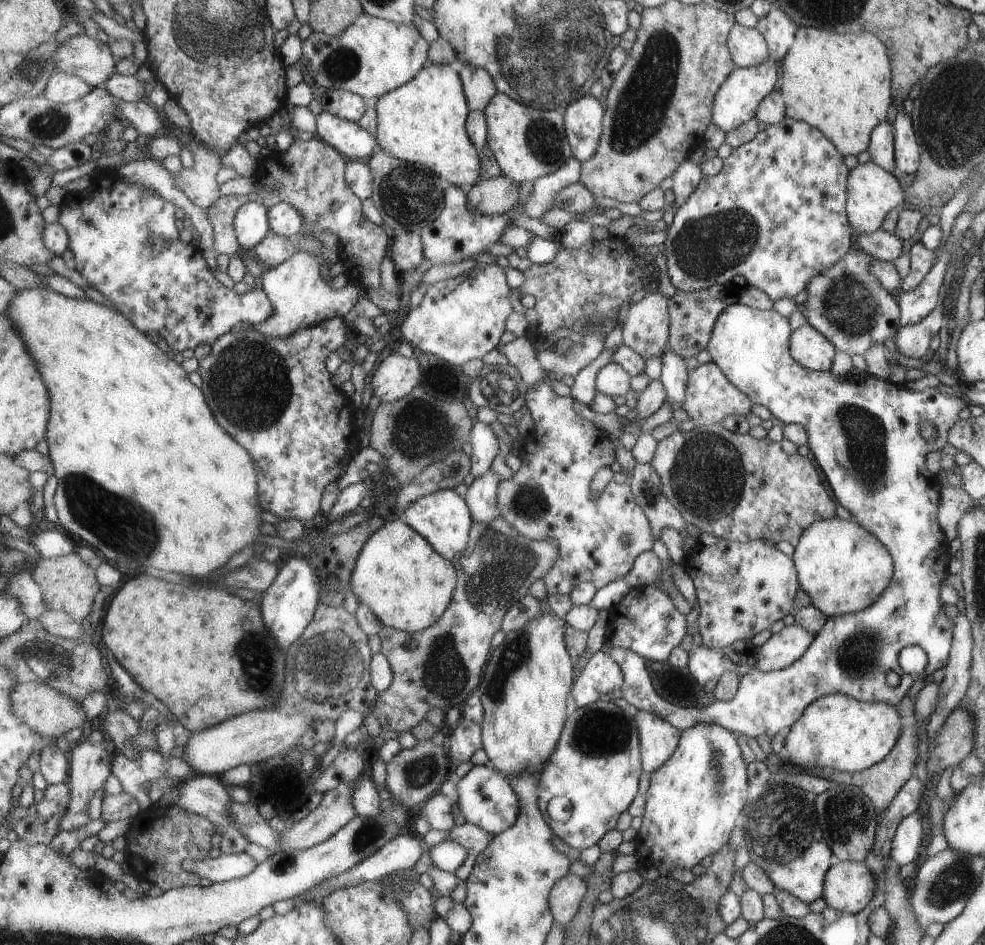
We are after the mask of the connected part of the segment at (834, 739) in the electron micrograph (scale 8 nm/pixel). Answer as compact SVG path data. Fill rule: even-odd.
M842 694L812 700L803 714L785 731L783 753L795 765L852 773L879 763L892 750L901 732L893 705L864 703Z

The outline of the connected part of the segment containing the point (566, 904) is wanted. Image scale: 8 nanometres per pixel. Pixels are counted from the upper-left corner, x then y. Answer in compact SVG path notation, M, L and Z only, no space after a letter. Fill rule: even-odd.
M568 874L558 880L549 895L549 902L557 923L567 926L573 920L573 915L578 911L586 892L587 884L581 877Z

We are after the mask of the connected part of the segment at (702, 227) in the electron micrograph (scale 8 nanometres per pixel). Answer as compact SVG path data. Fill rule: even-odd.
M785 116L778 123L766 125L765 128L757 131L751 140L731 149L729 156L722 160L722 169L713 176L701 177L687 200L676 208L672 222L666 228L666 238L661 246L666 258L665 272L669 282L677 291L691 292L706 289L714 284L733 286L733 280L737 280L737 276L743 276L749 287L763 291L769 300L776 301L783 297L792 298L807 287L809 280L814 276L832 267L838 260L844 259L847 251L854 246L854 234L852 225L848 221L846 208L846 182L849 171L845 168L832 141L818 128Z

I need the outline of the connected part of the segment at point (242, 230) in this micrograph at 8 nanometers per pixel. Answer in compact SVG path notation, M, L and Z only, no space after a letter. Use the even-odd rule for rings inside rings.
M249 201L240 208L234 219L234 228L241 249L252 253L254 248L271 233L269 209L269 206L257 201Z

